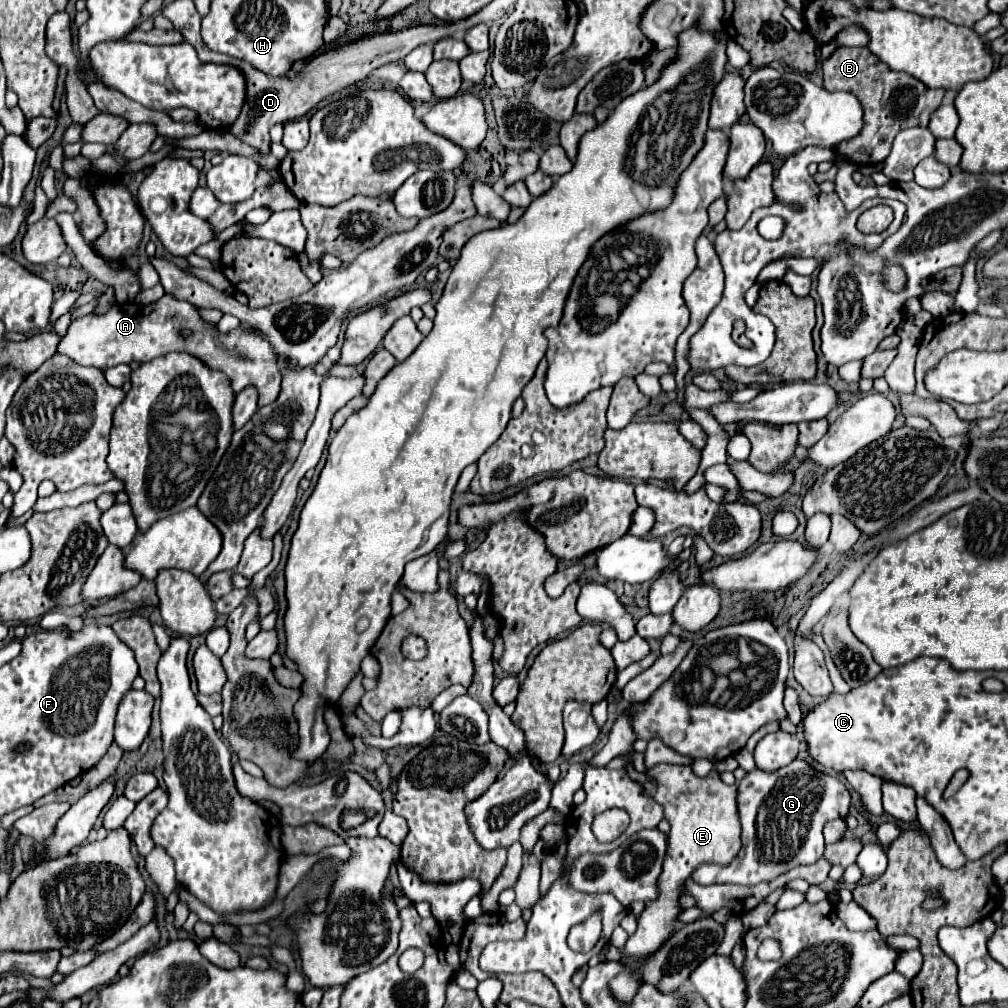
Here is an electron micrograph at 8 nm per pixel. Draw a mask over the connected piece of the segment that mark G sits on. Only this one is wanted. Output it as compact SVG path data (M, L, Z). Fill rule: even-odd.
M794 759L790 765L774 771L750 771L740 783L738 783L738 815L742 823L742 853L736 861L732 861L726 867L720 865L702 865L692 873L692 879L698 885L712 885L712 883L744 883L744 885L756 885L760 881L772 881L780 873L796 867L796 865L808 865L822 857L824 853L824 837L822 827L836 819L846 817L850 807L850 793L844 787L844 783L838 777L824 775L814 771L806 761Z

